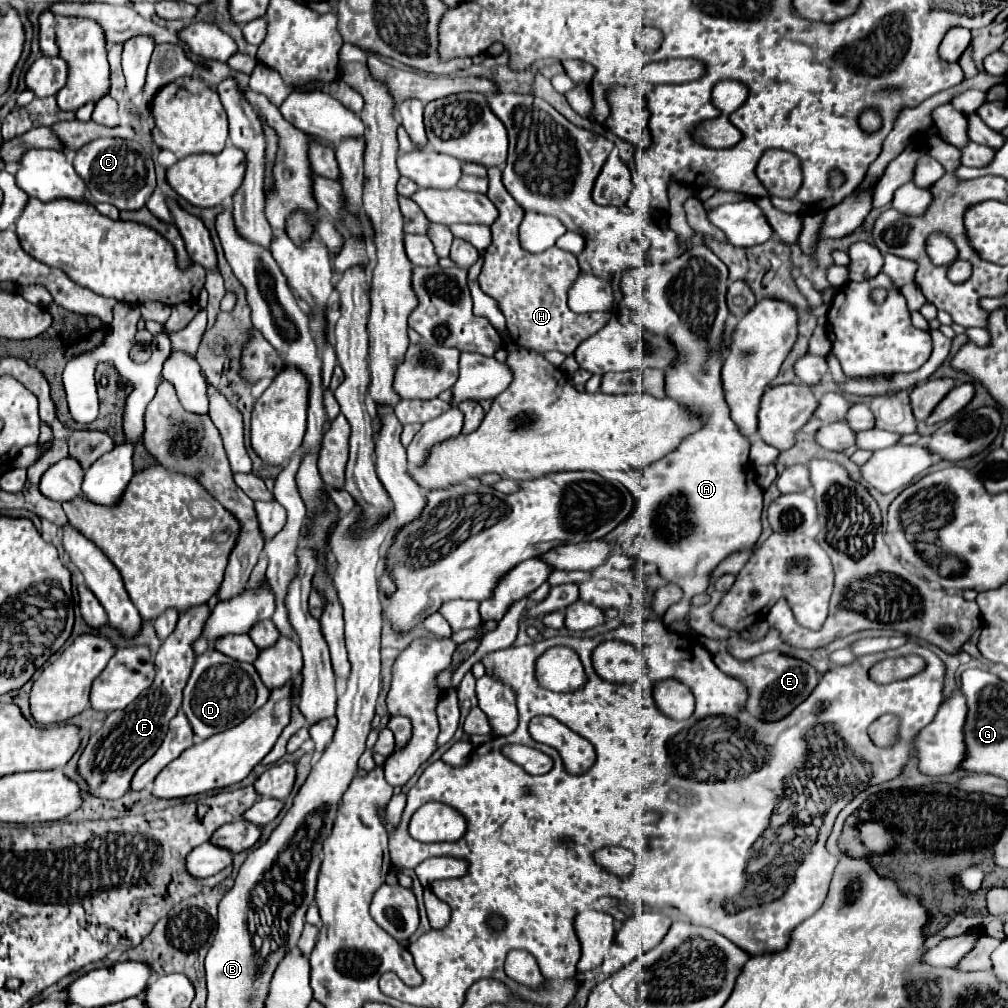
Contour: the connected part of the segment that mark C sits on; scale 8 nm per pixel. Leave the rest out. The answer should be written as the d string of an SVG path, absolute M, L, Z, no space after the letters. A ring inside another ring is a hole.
M95 139L77 151L73 161L75 171L85 181L93 201L105 201L117 209L141 209L155 191L153 159L143 151L137 141L131 139Z

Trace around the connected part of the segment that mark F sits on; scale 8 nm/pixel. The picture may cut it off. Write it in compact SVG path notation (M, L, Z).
M207 605L195 607L193 611L185 611L185 615L179 615L179 623L175 631L163 641L159 653L155 655L155 681L149 689L145 689L129 707L123 711L111 711L103 723L103 727L93 733L83 747L79 761L77 761L77 775L85 779L89 793L101 799L119 799L129 789L129 779L133 779L133 771L141 763L145 763L163 743L169 721L179 713L181 701L183 701L183 689L187 685L195 653L191 649L191 643L199 639L201 627L205 625L205 619L209 617Z

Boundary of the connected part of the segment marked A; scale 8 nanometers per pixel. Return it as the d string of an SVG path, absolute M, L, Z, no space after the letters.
M699 245L699 247L693 247L691 251L687 251L685 255L681 255L679 259L673 259L669 263L663 263L663 265L647 265L643 269L625 269L621 273L615 275L617 283L619 283L619 289L621 289L621 307L629 309L633 319L641 325L645 325L649 331L657 333L657 335L667 335L669 339L673 339L673 343L677 345L677 349L681 351L681 363L677 367L671 367L667 371L667 397L671 399L677 399L681 403L685 403L693 413L699 413L705 417L705 425L701 431L697 431L695 435L691 435L689 439L685 439L685 443L681 443L681 447L677 447L677 451L665 455L663 459L659 459L657 463L649 465L645 471L643 471L643 481L641 481L641 489L643 493L637 495L635 499L635 509L633 513L629 515L629 519L625 519L625 523L621 523L617 527L617 531L613 531L613 535L605 535L605 539L629 539L631 541L631 533L633 533L633 545L625 547L627 553L631 553L633 557L641 559L643 563L655 563L659 567L659 575L665 577L669 583L677 583L685 594L683 598L676 604L672 605L663 616L663 623L666 626L670 626L678 621L687 621L689 623L689 611L690 601L693 595L697 593L703 593L707 587L709 587L709 573L725 559L729 557L731 553L739 553L739 551L749 551L749 549L755 549L755 543L761 535L761 511L763 511L763 491L749 479L749 471L747 471L747 465L749 465L749 439L739 431L739 427L731 421L729 417L729 407L725 403L725 397L723 397L723 389L721 389L721 367L717 369L717 363L721 363L723 359L723 327L725 327L725 321L729 317L729 309L725 305L725 295L727 295L727 267L725 263L721 263L721 259L717 259L713 255L713 251L707 247L707 245Z

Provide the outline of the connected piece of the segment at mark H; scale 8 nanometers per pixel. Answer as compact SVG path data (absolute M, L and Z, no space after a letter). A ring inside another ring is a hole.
M499 167L489 169L487 197L493 201L493 205L497 205L499 217L491 225L493 243L485 251L485 265L479 275L481 291L497 301L499 311L507 319L507 331L517 345L533 349L537 353L547 353L555 349L565 355L573 355L579 343L595 335L611 319L611 315L609 313L577 315L569 311L565 295L569 291L569 283L573 283L573 279L577 279L579 275L577 257L573 253L567 253L559 247L551 247L549 251L533 255L521 249L517 233L525 211L517 205L517 201L509 195L505 185L501 183Z

